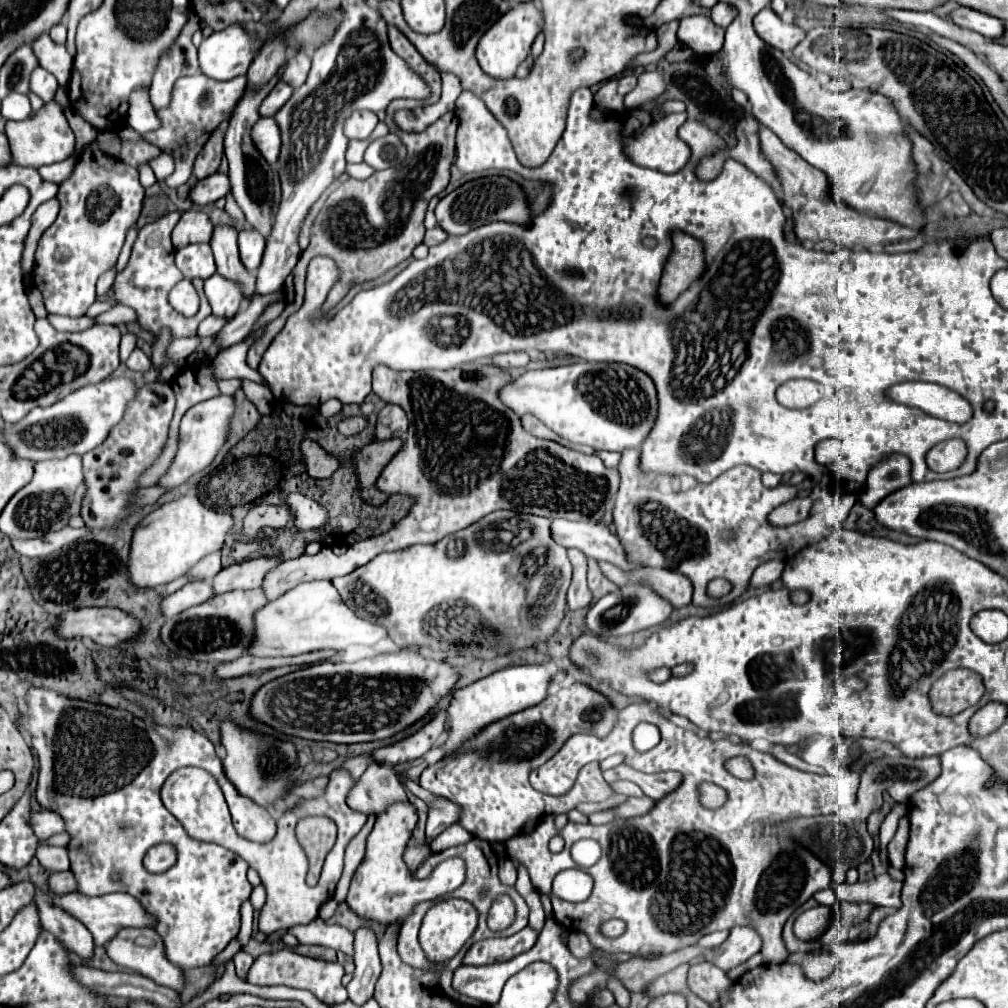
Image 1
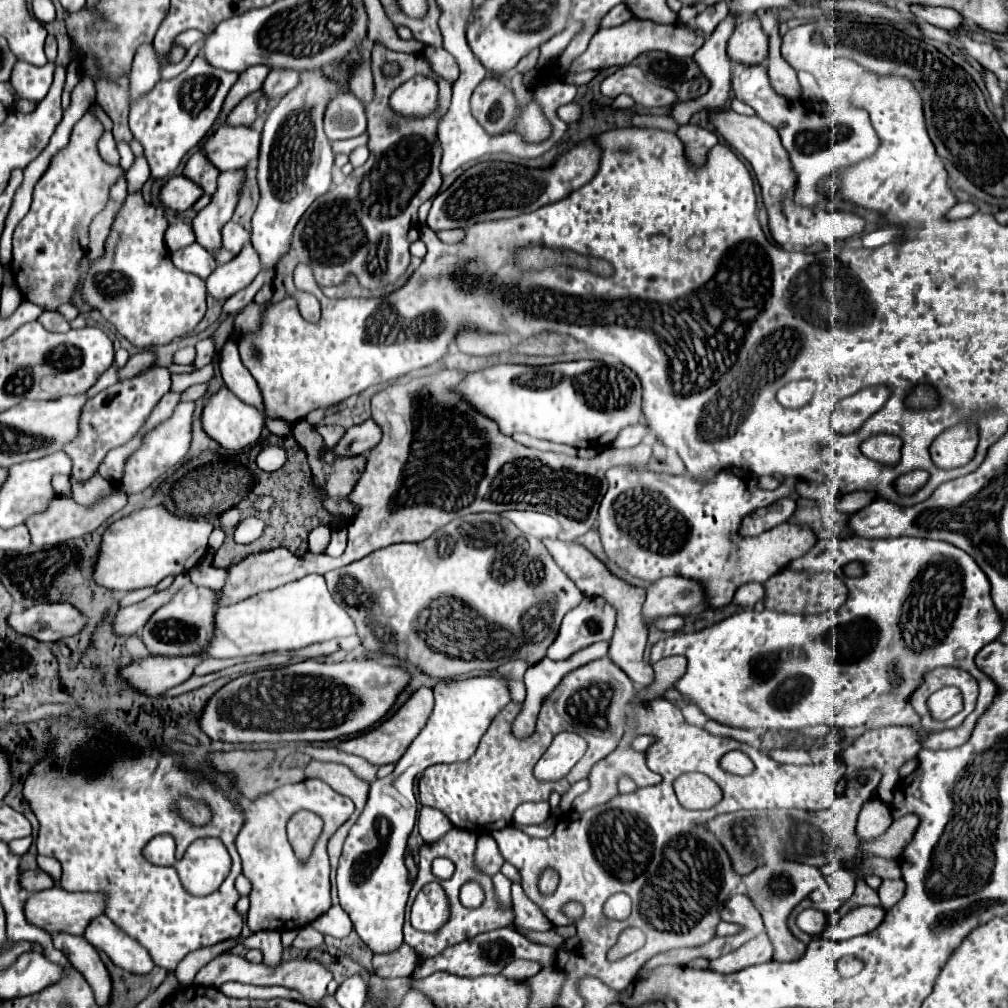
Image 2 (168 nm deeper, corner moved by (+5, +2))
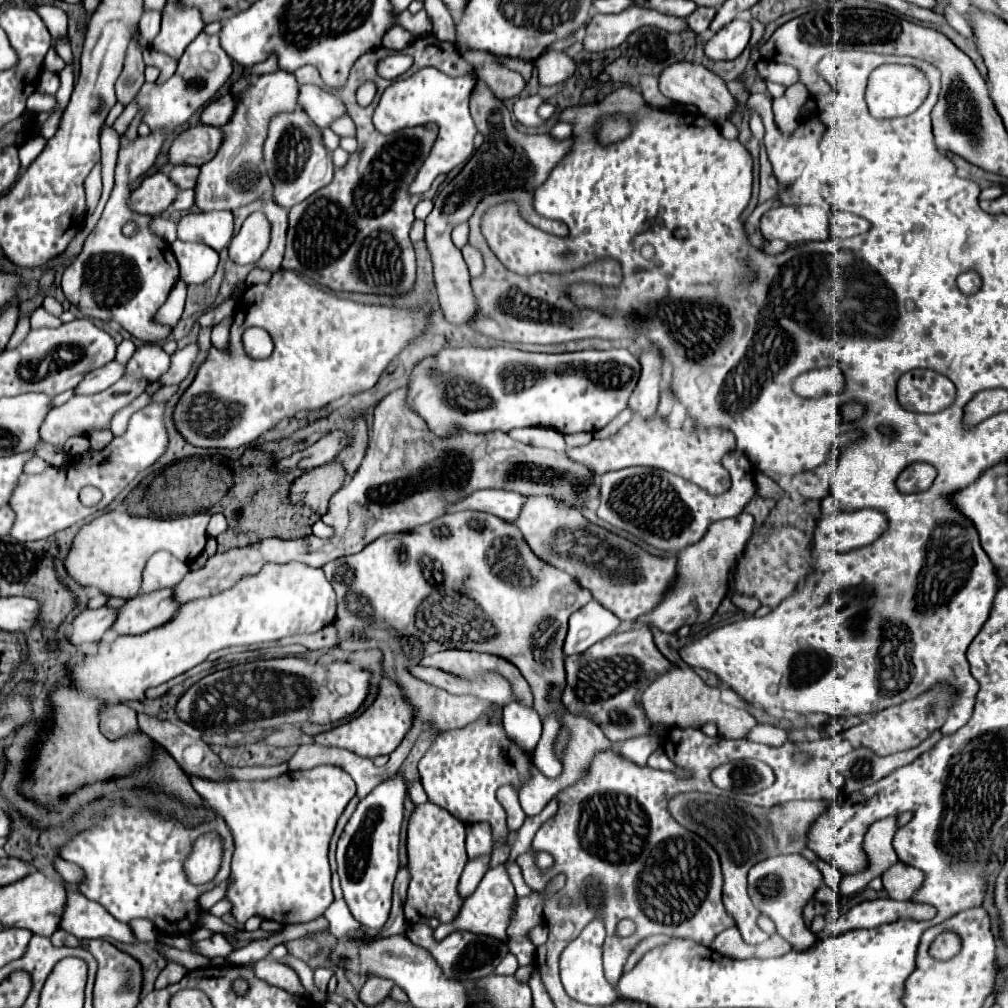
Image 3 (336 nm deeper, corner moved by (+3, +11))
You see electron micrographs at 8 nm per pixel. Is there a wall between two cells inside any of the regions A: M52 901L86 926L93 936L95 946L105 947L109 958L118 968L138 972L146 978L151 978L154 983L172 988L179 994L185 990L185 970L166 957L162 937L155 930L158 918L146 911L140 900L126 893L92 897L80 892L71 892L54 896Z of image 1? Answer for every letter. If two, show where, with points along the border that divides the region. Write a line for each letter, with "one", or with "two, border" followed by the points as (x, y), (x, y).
A: two, border (154, 929), (151, 927), (124, 927), (104, 946)

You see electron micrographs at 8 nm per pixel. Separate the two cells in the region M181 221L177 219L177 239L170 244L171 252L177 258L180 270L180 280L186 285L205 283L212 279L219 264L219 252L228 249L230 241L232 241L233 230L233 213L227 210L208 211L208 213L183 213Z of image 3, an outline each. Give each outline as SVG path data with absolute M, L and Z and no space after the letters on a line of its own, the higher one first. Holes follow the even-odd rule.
M227 210L208 211L208 213L183 213L181 221L177 219L177 238L181 241L190 241L204 243L215 251L221 252L228 249L230 241L232 241L233 230L233 213Z
M176 239L170 244L177 258L180 280L186 285L205 283L212 279L219 264L219 252L204 243Z

